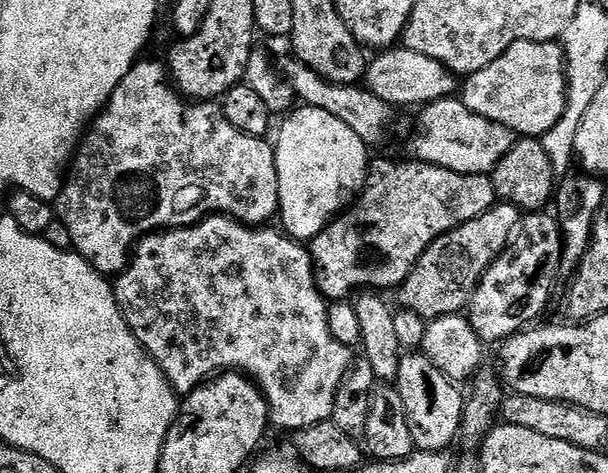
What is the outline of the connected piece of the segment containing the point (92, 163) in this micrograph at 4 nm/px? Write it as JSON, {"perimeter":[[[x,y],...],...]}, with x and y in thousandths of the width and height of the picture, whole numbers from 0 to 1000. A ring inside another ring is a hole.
{"perimeter":[[[230,125],[215,146],[179,209],[169,222],[166,235],[151,252],[133,302],[113,347],[113,362],[104,383],[104,397],[97,406],[95,423],[89,425],[87,438],[95,471],[104,471],[110,499],[117,505],[115,522],[130,539],[138,541],[155,567],[178,588],[188,588],[209,569],[209,560],[219,539],[219,526],[237,499],[247,499],[263,486],[285,482],[309,482],[339,465],[355,452],[377,457],[382,465],[391,465],[395,474],[408,478],[433,478],[446,463],[454,463],[459,446],[459,387],[456,385],[456,351],[452,349],[452,315],[444,294],[431,288],[411,288],[390,266],[383,266],[367,247],[365,226],[354,216],[314,216],[289,199],[280,184],[268,180],[271,169],[271,144],[266,133],[255,127]]]}

